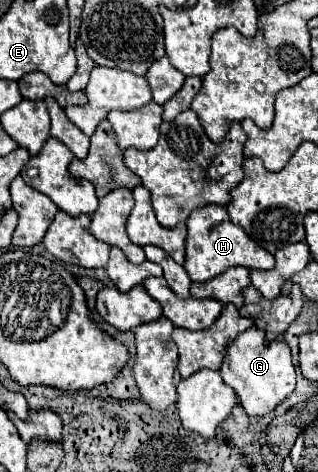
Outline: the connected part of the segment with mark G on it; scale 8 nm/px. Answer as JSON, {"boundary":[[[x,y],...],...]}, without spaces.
{"boundary":[[[257,327],[243,331],[227,347],[227,365],[221,365],[223,381],[239,397],[239,405],[247,415],[267,415],[271,413],[287,395],[295,389],[295,367],[291,363],[291,349],[285,341],[265,341],[265,333]]]}

